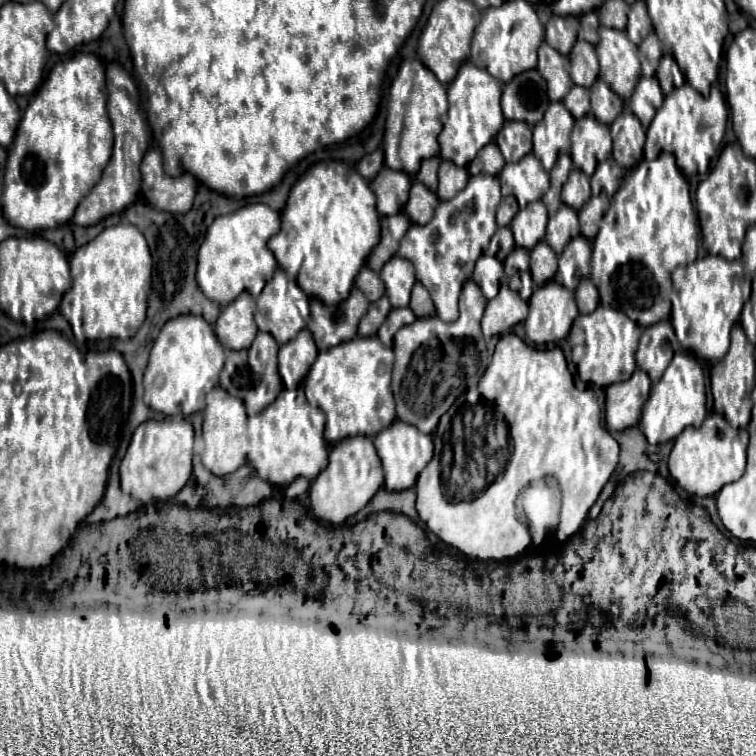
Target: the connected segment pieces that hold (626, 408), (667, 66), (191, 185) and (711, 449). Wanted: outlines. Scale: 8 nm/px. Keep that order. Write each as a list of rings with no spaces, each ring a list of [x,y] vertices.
[[[636,370],[628,380],[606,388],[606,428],[624,430],[638,424],[642,406],[650,394],[650,378]]]
[[[670,54],[664,56],[660,62],[660,68],[656,70],[656,78],[660,80],[662,92],[668,94],[670,90],[678,88],[685,83],[684,75]]]
[[[149,150],[145,154],[140,173],[141,192],[150,206],[172,214],[184,214],[192,208],[192,200],[198,188],[196,178],[186,172],[178,178],[164,174],[159,150]]]
[[[710,414],[700,428],[686,428],[670,452],[668,470],[676,484],[694,496],[716,496],[718,490],[744,474],[747,464],[748,432],[732,428],[722,414]]]

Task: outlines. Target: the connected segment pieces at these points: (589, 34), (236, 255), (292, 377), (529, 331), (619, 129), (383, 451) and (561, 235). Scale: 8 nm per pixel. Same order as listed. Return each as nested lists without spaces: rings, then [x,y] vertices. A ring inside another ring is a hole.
[[[584,14],[580,18],[580,38],[590,42],[590,44],[596,44],[598,42],[598,18],[596,14]]]
[[[248,204],[240,210],[218,216],[208,228],[198,252],[196,282],[206,298],[218,302],[220,306],[230,304],[244,290],[256,298],[276,270],[276,258],[266,248],[266,242],[278,230],[280,214],[266,204]]]
[[[306,328],[300,330],[300,334],[294,340],[280,346],[278,370],[288,390],[294,390],[300,386],[310,366],[314,364],[316,356],[318,356],[316,344],[312,340],[312,334]]]
[[[554,282],[538,288],[530,300],[530,314],[524,322],[526,336],[534,344],[558,342],[568,336],[578,308],[574,294]]]
[[[630,110],[624,112],[624,116],[620,114],[612,126],[612,138],[614,140],[614,160],[624,166],[624,168],[632,168],[636,164],[640,164],[644,160],[642,150],[644,150],[644,140],[646,140],[646,132],[642,128],[642,124],[638,122],[638,118],[634,118],[634,114],[630,114]]]
[[[394,420],[386,430],[378,432],[374,438],[374,446],[378,450],[378,456],[382,460],[384,476],[386,476],[386,490],[406,490],[412,488],[418,474],[424,470],[424,466],[432,458],[432,438],[428,434],[422,434],[416,426],[410,426],[402,420]]]
[[[560,206],[558,214],[554,214],[548,222],[546,228],[546,242],[550,244],[550,248],[556,254],[562,254],[564,246],[576,236],[580,234],[578,230],[578,212],[570,206]]]

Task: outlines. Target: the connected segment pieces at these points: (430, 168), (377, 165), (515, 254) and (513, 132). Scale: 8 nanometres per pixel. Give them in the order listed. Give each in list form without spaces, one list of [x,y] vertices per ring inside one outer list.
[[[438,156],[428,158],[426,162],[422,162],[422,166],[420,166],[420,170],[418,170],[414,180],[422,182],[428,190],[436,190],[436,186],[438,186],[438,178],[436,178],[438,166],[440,166],[440,158]]]
[[[378,148],[372,154],[366,154],[360,162],[358,162],[358,172],[360,176],[364,176],[368,182],[378,174],[378,170],[384,166],[384,152],[382,148]]]
[[[514,248],[514,250],[508,254],[506,262],[504,262],[504,270],[506,270],[506,274],[512,276],[512,274],[516,274],[516,272],[524,272],[524,270],[528,270],[528,260],[530,260],[530,252],[528,252],[528,250]]]
[[[506,122],[496,136],[506,162],[518,162],[532,150],[532,126],[526,122]]]

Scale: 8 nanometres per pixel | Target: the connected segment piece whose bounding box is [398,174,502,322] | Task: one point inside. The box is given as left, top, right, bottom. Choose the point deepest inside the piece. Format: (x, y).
(443, 253)

